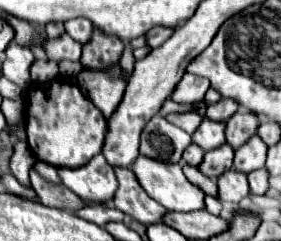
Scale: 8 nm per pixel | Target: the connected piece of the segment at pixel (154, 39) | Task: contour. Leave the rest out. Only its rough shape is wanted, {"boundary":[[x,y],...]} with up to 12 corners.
{"boundary":[[156,26],[144,34],[146,44],[154,50],[162,46],[172,28]]}

